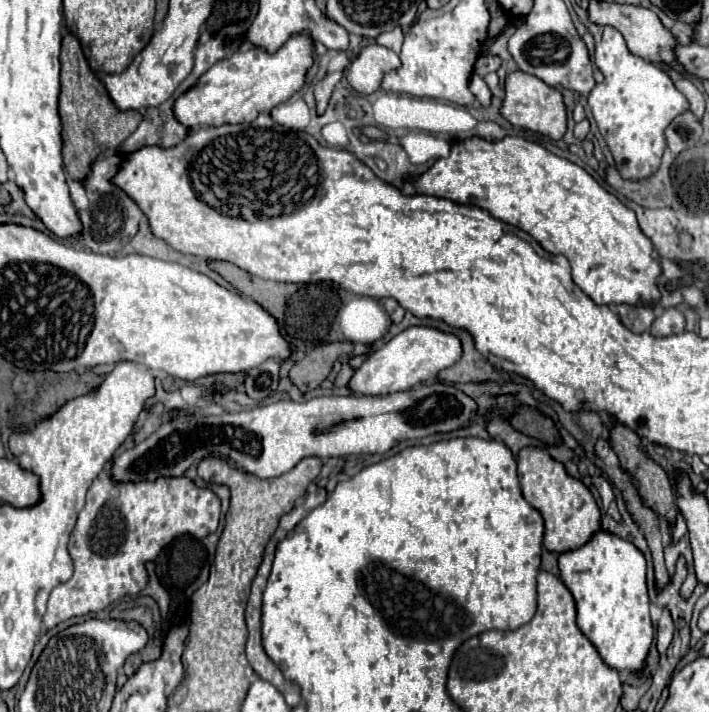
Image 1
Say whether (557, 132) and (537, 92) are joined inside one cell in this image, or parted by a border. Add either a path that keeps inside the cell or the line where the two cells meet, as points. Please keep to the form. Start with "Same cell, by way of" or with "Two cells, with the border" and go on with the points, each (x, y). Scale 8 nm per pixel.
Same cell, by way of (557, 110)

